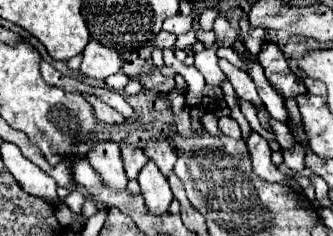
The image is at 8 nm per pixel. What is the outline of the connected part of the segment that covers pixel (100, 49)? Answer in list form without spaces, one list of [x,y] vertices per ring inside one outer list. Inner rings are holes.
[[[89,40],[89,44],[83,50],[83,62],[81,72],[91,78],[105,80],[111,74],[117,74],[123,66],[123,56],[103,44],[99,40]]]

